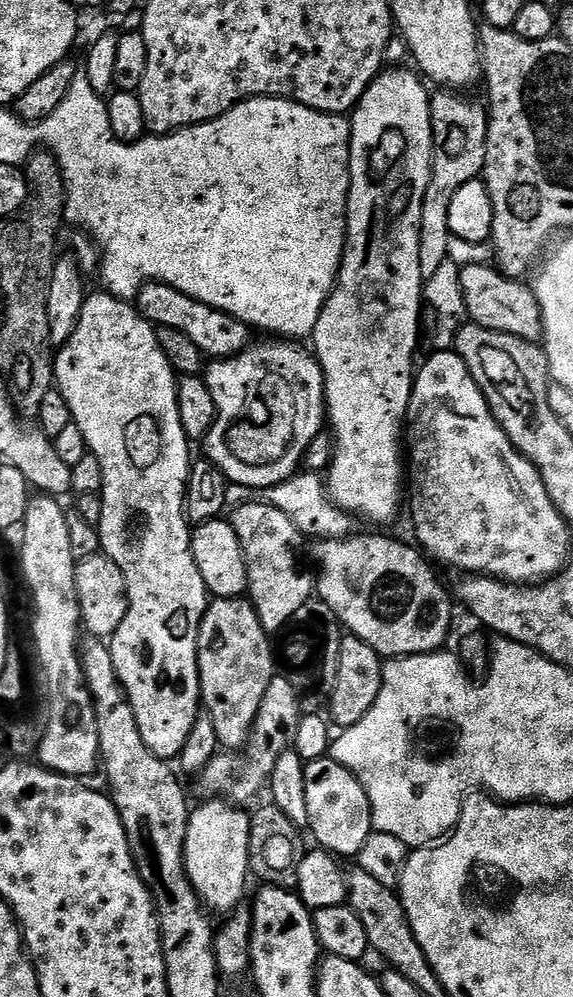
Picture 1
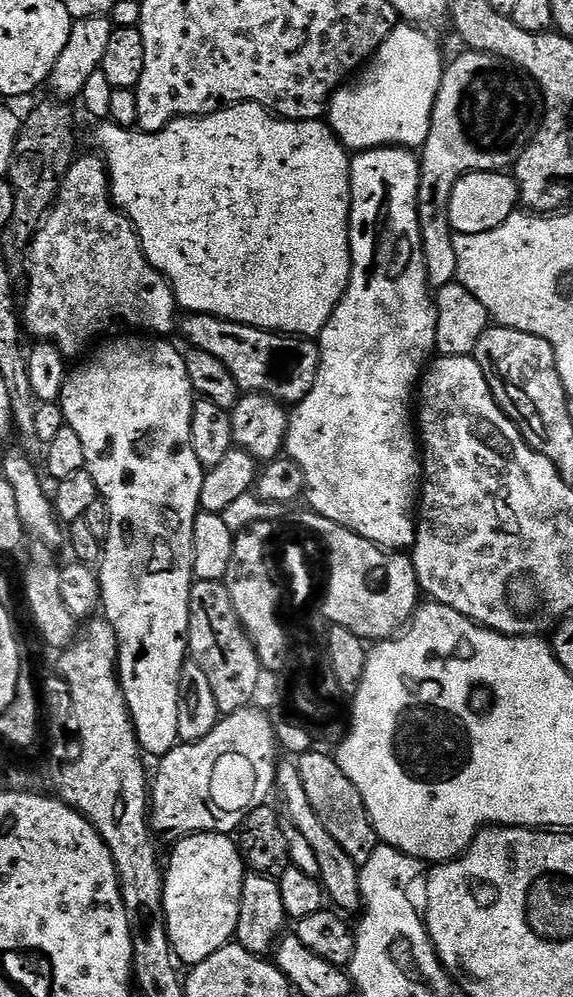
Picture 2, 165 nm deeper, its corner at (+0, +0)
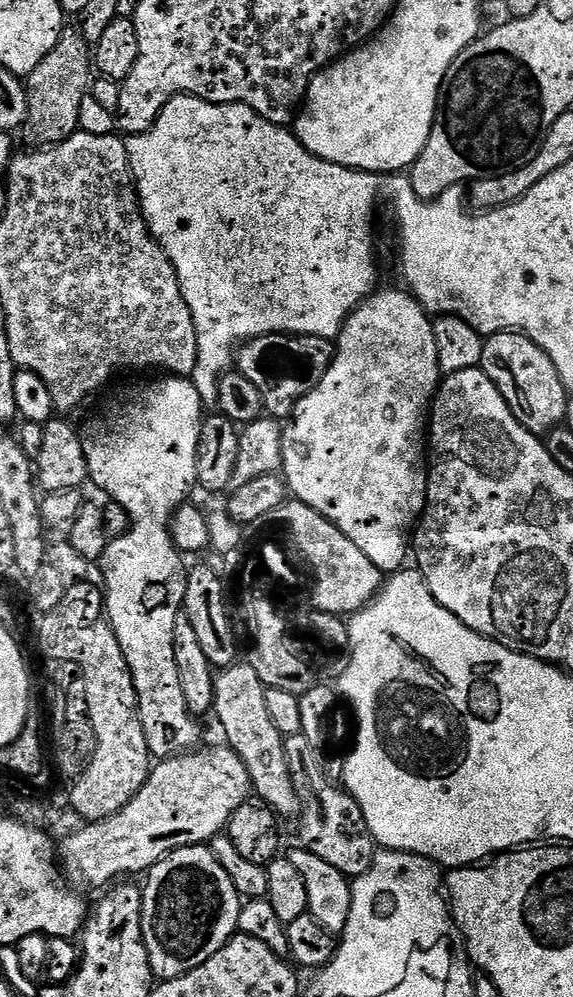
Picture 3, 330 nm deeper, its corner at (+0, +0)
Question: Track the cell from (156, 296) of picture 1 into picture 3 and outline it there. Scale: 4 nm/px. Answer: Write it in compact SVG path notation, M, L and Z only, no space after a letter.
M277 334L259 336L239 345L234 364L243 376L258 386L267 415L284 422L291 417L296 403L306 398L306 394L310 394L318 382L322 382L334 357L336 350L333 341L326 338Z

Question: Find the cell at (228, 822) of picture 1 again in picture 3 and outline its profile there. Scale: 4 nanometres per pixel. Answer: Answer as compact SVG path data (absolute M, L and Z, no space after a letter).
M198 844L171 852L147 871L146 879L142 938L157 981L173 980L202 966L237 935L242 897L211 847Z

